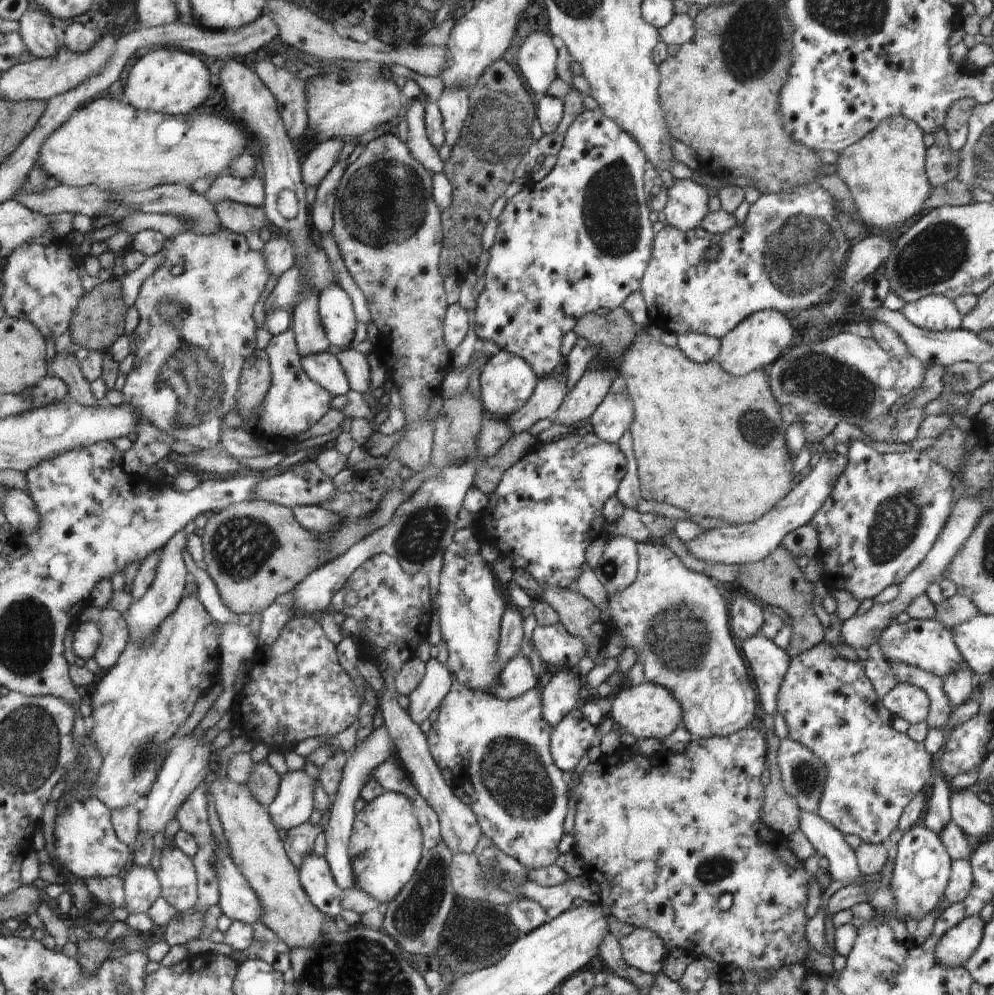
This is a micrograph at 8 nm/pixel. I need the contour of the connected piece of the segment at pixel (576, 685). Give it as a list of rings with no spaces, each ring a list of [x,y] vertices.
[[[566,670],[554,672],[546,687],[541,688],[543,718],[553,729],[578,706],[580,688],[580,678]]]

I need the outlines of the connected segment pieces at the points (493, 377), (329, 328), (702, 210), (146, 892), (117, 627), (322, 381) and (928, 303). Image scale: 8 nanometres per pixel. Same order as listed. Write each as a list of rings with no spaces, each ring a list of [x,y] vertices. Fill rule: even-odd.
[[[500,350],[495,356],[488,358],[480,372],[481,402],[485,411],[496,414],[498,418],[508,418],[520,410],[535,394],[538,376],[528,360],[510,352]]]
[[[337,283],[324,288],[318,297],[318,314],[329,345],[346,348],[356,332],[356,318],[348,294]]]
[[[674,180],[667,188],[668,200],[664,208],[665,223],[681,232],[695,231],[708,212],[708,192],[692,180]]]
[[[132,863],[129,871],[123,875],[125,908],[130,915],[146,913],[158,897],[162,895],[158,872],[150,865],[142,867]]]
[[[107,607],[102,612],[94,613],[94,621],[102,633],[102,640],[94,660],[105,673],[116,665],[126,648],[129,640],[128,626],[123,613],[114,607]]]
[[[318,352],[318,354],[306,354],[301,357],[303,372],[321,386],[324,386],[332,396],[346,395],[349,388],[346,374],[341,368],[337,356],[330,352]]]
[[[930,294],[916,302],[906,302],[900,310],[903,316],[915,326],[928,331],[952,331],[962,328],[963,318],[948,296]]]

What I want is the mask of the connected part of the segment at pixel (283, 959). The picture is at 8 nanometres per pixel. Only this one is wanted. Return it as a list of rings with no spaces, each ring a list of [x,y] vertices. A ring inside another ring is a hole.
[[[252,924],[254,928],[254,940],[249,948],[244,952],[251,960],[262,960],[276,968],[278,972],[285,973],[291,968],[291,956],[288,944],[280,940],[276,932],[272,932],[267,925]]]

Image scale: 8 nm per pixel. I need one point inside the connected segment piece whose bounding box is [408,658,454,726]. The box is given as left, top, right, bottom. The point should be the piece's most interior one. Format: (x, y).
(437, 681)

